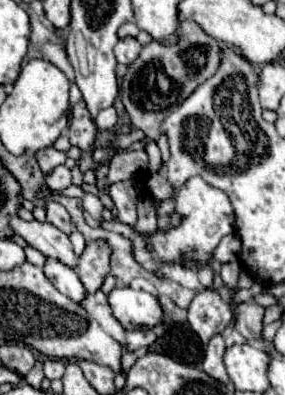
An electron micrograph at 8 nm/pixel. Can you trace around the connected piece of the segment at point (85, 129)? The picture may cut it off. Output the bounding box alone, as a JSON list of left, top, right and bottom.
[70,103,96,151]

